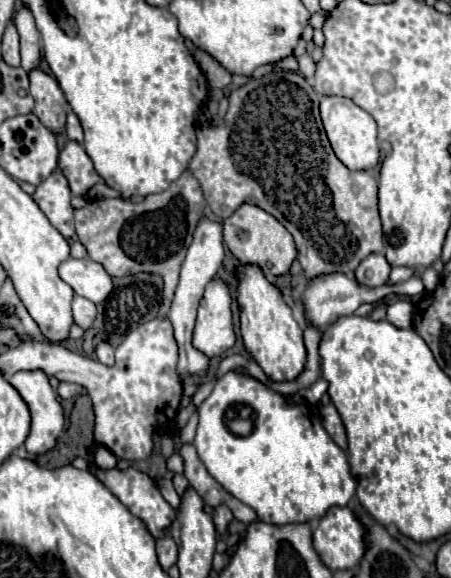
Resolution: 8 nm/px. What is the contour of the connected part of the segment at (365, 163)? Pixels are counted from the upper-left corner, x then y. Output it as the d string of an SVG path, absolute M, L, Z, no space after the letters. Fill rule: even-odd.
M322 96L320 114L332 150L342 164L346 164L350 170L370 170L378 164L380 152L376 142L376 122L366 110L362 110L344 96Z

